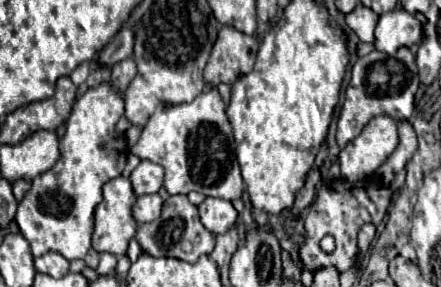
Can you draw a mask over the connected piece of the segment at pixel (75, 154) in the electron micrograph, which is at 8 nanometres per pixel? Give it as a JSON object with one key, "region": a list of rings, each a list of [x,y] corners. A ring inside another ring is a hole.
{"region":[[[110,84],[90,88],[82,98],[74,102],[72,114],[66,120],[66,134],[60,140],[62,156],[50,170],[38,174],[32,180],[32,188],[28,190],[24,200],[18,204],[16,222],[22,236],[28,240],[34,256],[42,256],[54,250],[54,252],[60,252],[64,258],[74,260],[74,258],[84,258],[86,252],[90,250],[92,230],[94,230],[94,208],[102,198],[102,186],[108,180],[120,176],[126,164],[126,154],[128,154],[126,140],[116,132],[116,122],[122,114],[124,114],[122,94],[116,92]]]}

